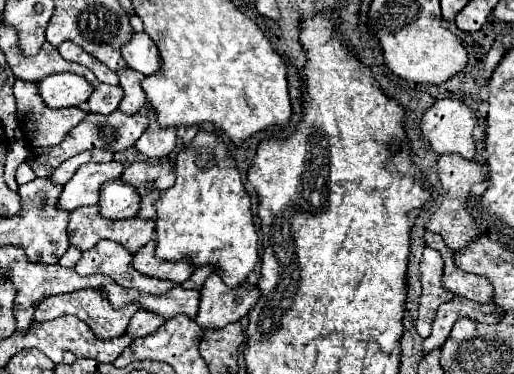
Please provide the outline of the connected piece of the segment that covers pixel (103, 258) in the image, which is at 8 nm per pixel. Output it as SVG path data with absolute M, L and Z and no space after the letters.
M101 240L97 246L91 250L83 252L83 258L77 262L75 272L81 276L91 276L91 274L105 274L119 282L123 288L133 288L137 292L147 292L147 294L165 294L177 284L171 284L169 280L159 280L151 276L143 276L137 272L131 264L133 254L127 252L117 242L111 240Z

